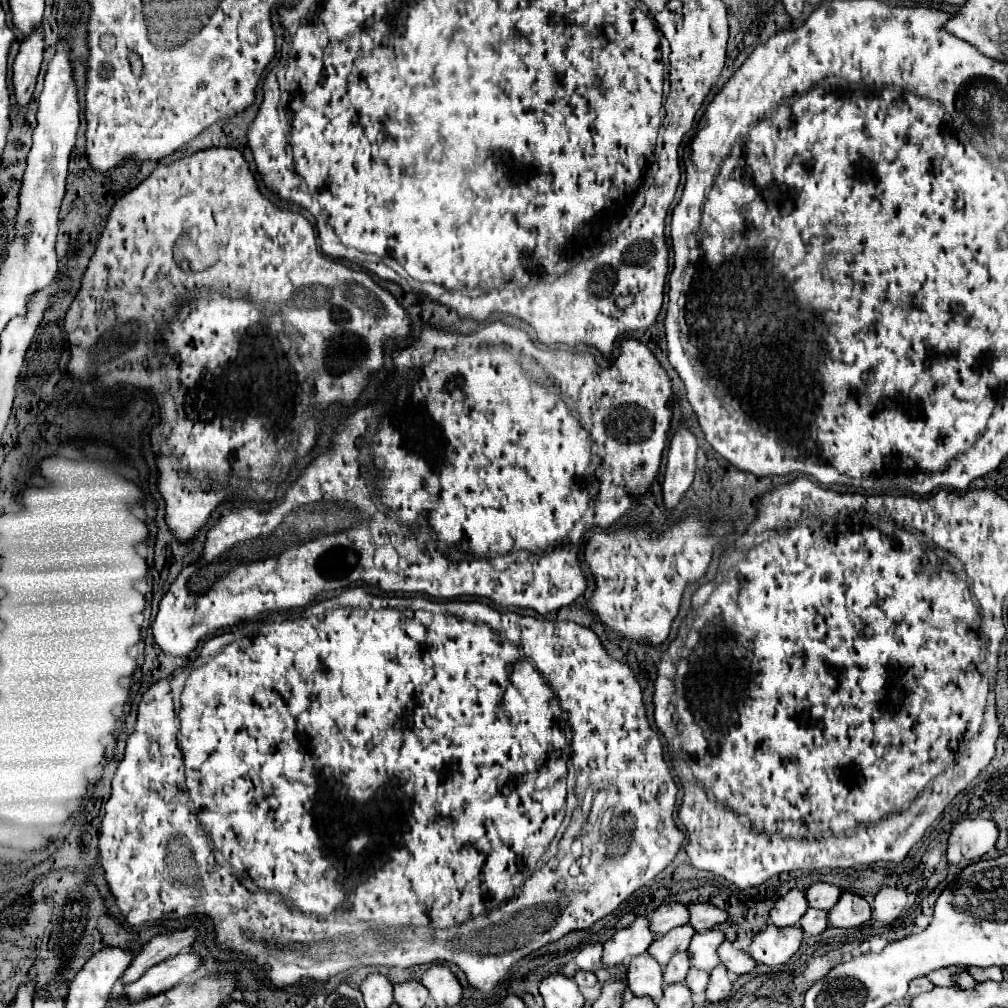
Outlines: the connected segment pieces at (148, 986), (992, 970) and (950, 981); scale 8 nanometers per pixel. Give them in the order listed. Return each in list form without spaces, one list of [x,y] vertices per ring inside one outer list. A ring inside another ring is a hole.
[[[194,951],[178,953],[176,957],[170,957],[154,965],[152,969],[148,969],[136,983],[126,985],[122,991],[122,997],[130,1001],[140,1001],[140,999],[158,995],[178,985],[188,973],[202,969],[202,965],[204,965],[204,959],[198,953]]]
[[[968,967],[968,973],[978,981],[1002,981],[1002,969],[1000,967],[986,967],[986,969],[980,969],[980,967]]]
[[[948,967],[948,969],[940,969],[940,971],[932,971],[930,975],[926,975],[932,983],[936,985],[942,985],[942,987],[952,987],[956,985],[954,981],[954,975],[962,973],[962,967]]]

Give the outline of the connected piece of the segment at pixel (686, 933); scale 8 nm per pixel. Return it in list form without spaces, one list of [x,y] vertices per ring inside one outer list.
[[[682,925],[682,927],[676,927],[672,931],[668,931],[666,935],[658,937],[652,947],[648,949],[648,953],[660,963],[660,965],[666,965],[674,953],[678,951],[688,951],[688,943],[692,941],[692,935],[694,935],[694,927],[692,925]]]

